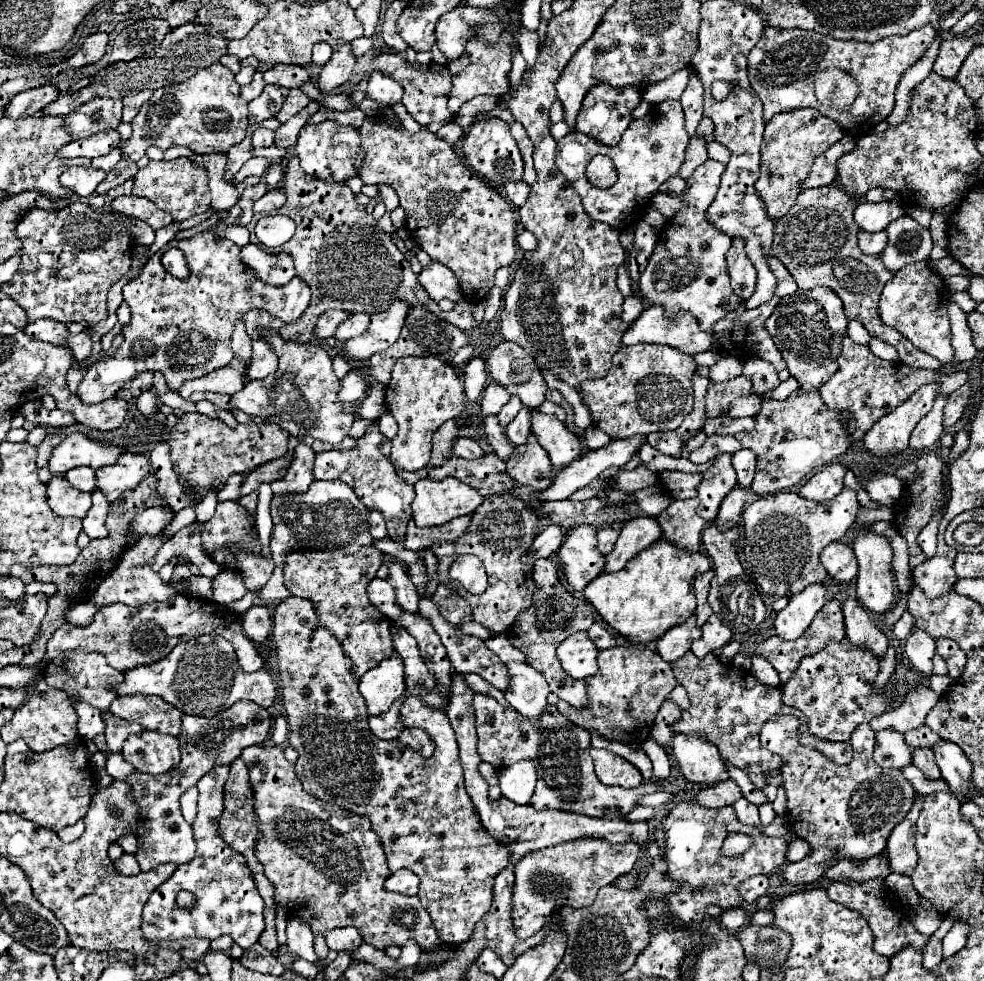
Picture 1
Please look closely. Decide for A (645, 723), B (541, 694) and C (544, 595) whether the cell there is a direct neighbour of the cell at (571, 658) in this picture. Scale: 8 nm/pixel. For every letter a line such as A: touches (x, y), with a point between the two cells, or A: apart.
A: touches (597, 666)
B: apart
C: touches (570, 675)

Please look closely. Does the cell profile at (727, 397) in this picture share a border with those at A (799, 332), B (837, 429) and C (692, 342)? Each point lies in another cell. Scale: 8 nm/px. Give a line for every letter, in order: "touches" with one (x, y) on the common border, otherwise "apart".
A: apart
B: touches (751, 382)
C: apart

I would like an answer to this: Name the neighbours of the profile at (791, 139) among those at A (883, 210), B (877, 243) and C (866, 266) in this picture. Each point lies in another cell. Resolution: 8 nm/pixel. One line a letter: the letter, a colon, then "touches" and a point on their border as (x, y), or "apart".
A: apart
B: apart
C: touches (791, 207)

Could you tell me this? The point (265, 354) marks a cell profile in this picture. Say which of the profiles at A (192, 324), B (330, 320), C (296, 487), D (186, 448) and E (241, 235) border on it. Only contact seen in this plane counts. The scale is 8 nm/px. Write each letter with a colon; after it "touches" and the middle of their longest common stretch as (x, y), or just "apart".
A: apart
B: apart
C: apart
D: apart
E: apart

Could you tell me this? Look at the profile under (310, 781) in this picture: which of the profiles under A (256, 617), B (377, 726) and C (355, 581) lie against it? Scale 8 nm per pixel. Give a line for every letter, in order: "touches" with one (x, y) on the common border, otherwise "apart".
A: touches (271, 628)
B: touches (376, 735)
C: touches (329, 632)

